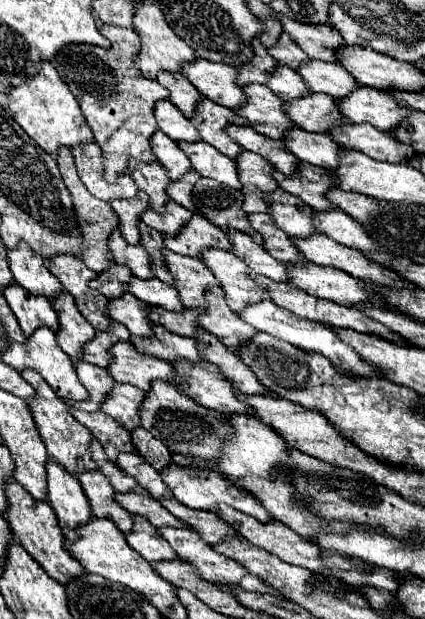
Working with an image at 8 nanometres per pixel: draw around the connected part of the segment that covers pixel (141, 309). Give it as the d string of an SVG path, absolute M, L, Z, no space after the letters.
M131 293L109 301L109 317L117 323L123 323L131 335L153 337L153 321L147 317L147 313L149 305L143 305L143 301L131 297Z

